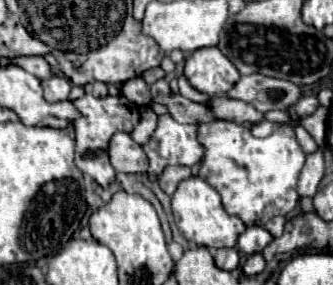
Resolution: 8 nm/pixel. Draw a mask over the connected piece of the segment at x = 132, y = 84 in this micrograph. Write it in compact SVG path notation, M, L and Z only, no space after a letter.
M141 77L127 79L127 81L121 85L121 93L123 93L123 97L127 97L127 99L129 99L131 103L135 103L135 105L151 105L149 87L147 87L147 83L145 83Z

